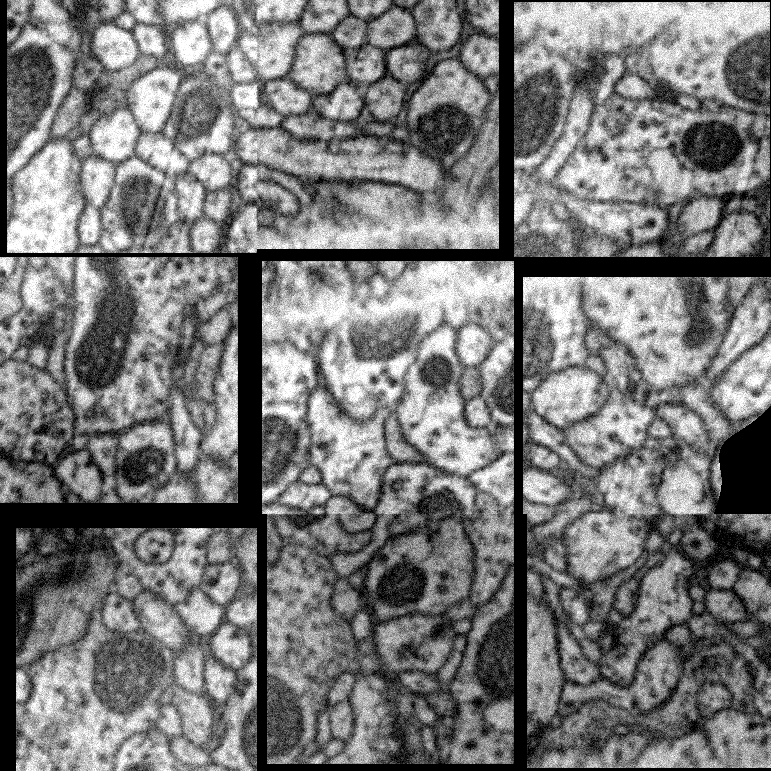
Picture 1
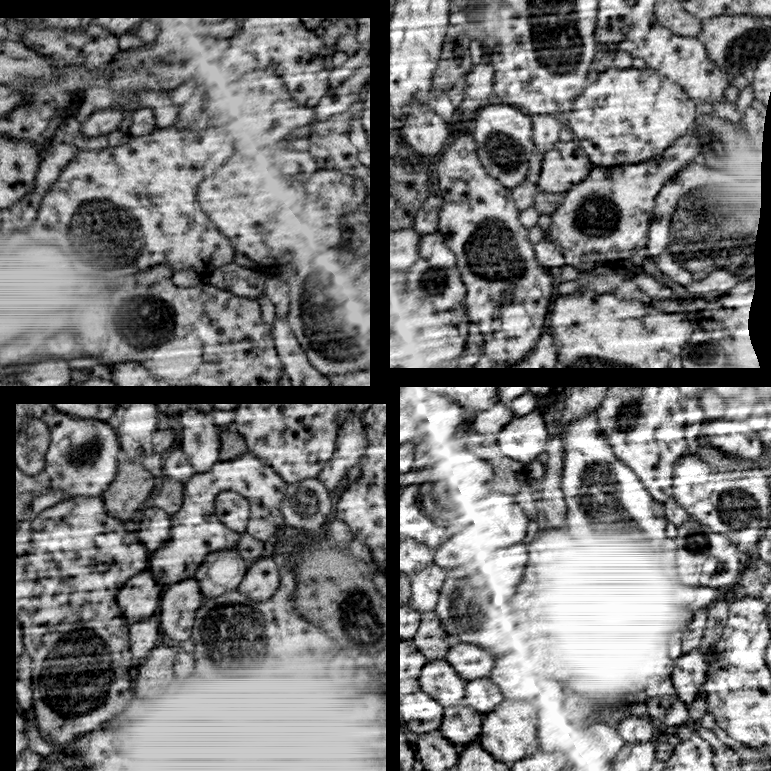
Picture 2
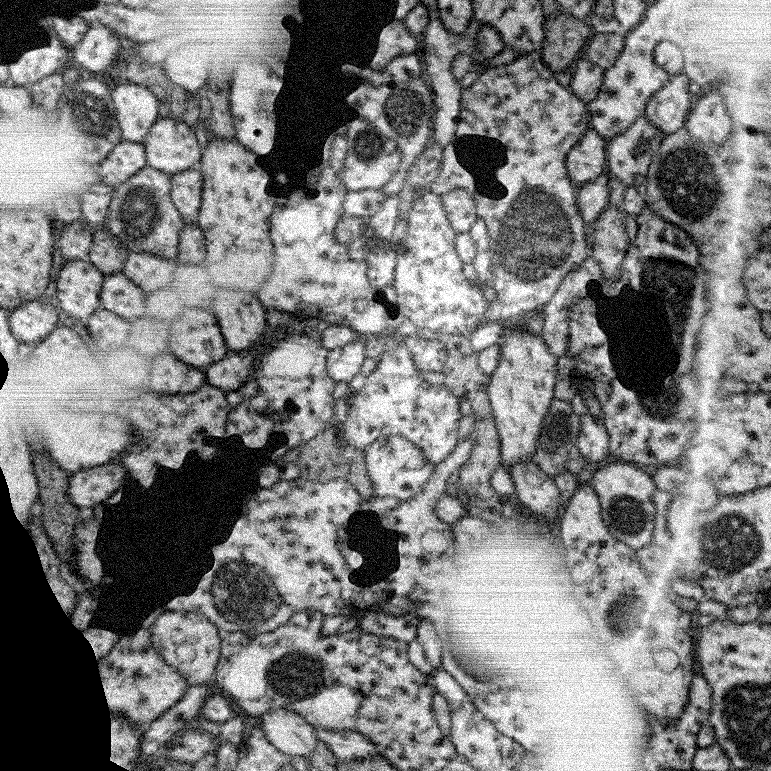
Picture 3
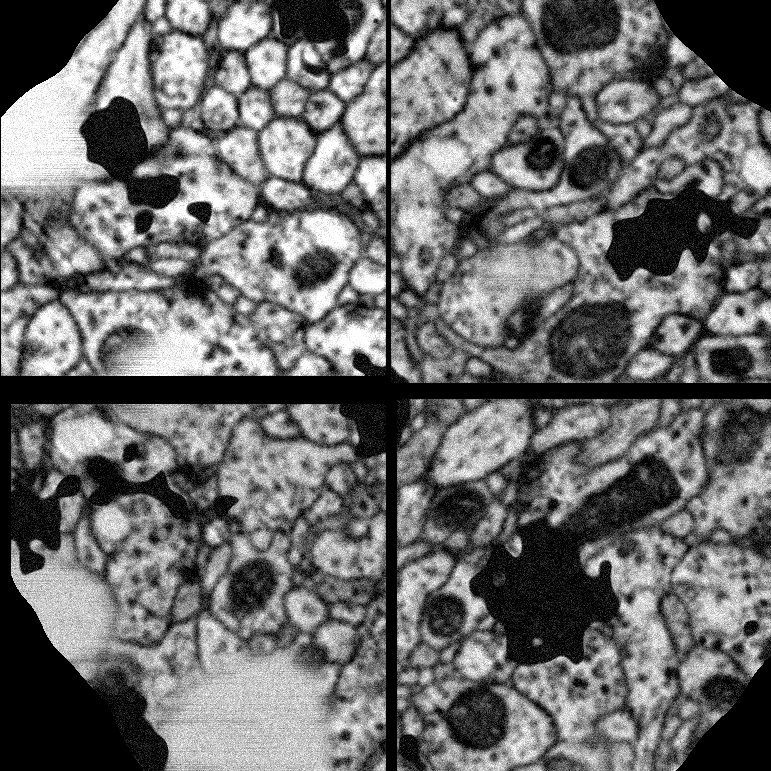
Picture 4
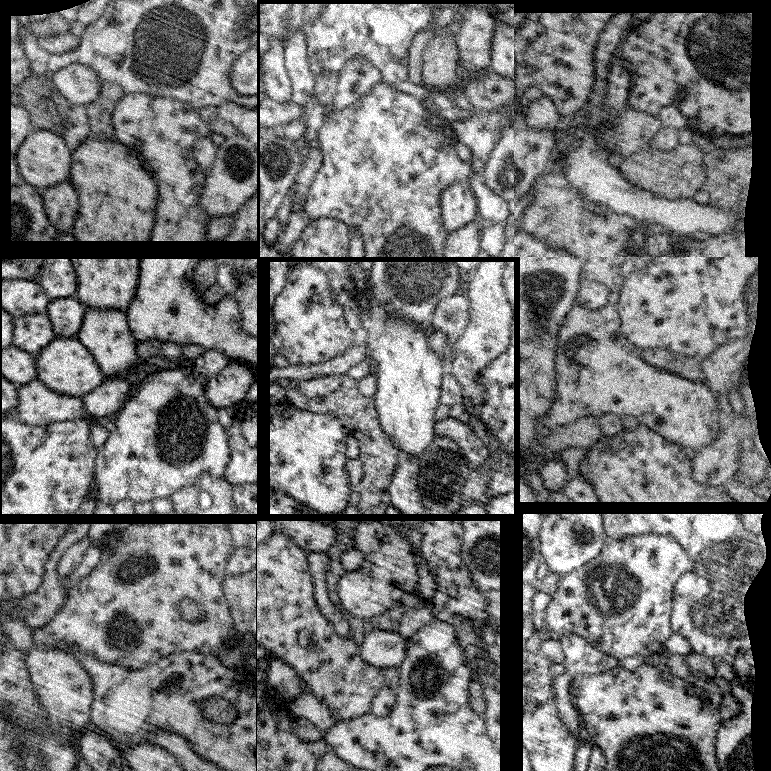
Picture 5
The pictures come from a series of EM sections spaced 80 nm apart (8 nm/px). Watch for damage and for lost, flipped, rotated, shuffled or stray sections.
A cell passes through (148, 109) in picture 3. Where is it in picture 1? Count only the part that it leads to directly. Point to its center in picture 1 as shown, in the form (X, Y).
(149, 99)

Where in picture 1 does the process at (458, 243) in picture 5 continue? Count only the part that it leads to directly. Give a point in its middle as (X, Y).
(219, 680)

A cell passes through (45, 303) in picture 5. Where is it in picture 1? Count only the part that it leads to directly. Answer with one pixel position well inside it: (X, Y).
(367, 4)

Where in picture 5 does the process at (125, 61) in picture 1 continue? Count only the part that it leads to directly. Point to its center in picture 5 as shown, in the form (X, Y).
(80, 85)

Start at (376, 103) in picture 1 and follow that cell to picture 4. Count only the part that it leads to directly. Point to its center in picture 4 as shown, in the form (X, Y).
(219, 111)

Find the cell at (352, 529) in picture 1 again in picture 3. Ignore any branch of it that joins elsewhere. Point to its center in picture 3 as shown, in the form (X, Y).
(456, 7)

